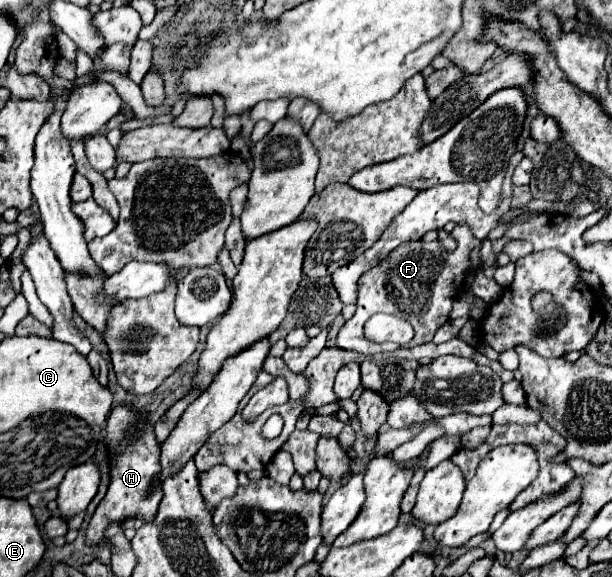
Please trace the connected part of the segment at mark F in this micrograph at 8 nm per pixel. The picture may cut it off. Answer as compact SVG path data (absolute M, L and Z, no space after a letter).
M456 224L456 228L450 232L450 236L456 240L454 250L444 250L440 240L434 242L404 242L398 248L390 252L378 266L374 266L370 272L364 272L358 280L358 308L350 320L344 322L344 326L338 332L336 344L346 350L356 350L360 354L376 354L384 352L383 343L369 341L364 337L364 324L366 320L376 314L392 314L398 318L404 318L414 328L414 338L404 344L404 348L412 348L418 344L426 344L432 340L436 330L450 320L452 304L458 300L458 296L466 290L466 276L470 270L478 270L482 266L480 260L480 248L482 242L472 236L468 224Z

